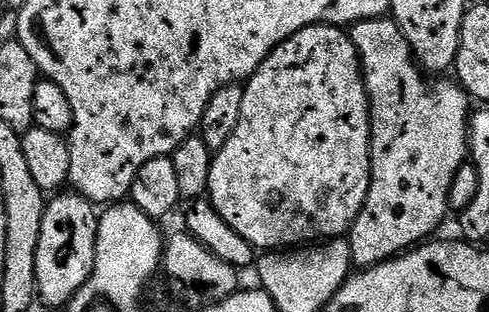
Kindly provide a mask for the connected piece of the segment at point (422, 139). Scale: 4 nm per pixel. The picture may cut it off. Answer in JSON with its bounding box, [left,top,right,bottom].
[347,17,471,268]

